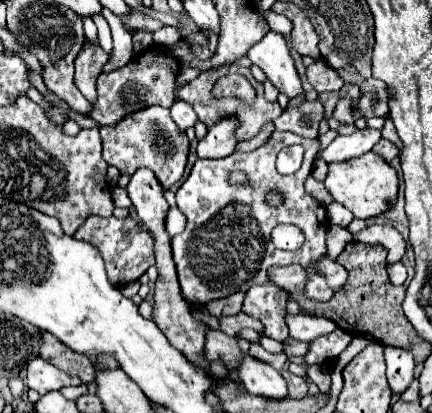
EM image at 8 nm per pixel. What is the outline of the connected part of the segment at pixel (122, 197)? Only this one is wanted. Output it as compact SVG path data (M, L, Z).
M114 186L114 188L112 188L112 200L114 200L116 206L122 206L122 208L130 208L130 206L132 206L132 202L130 202L130 198L128 198L128 192L122 190L120 186Z

